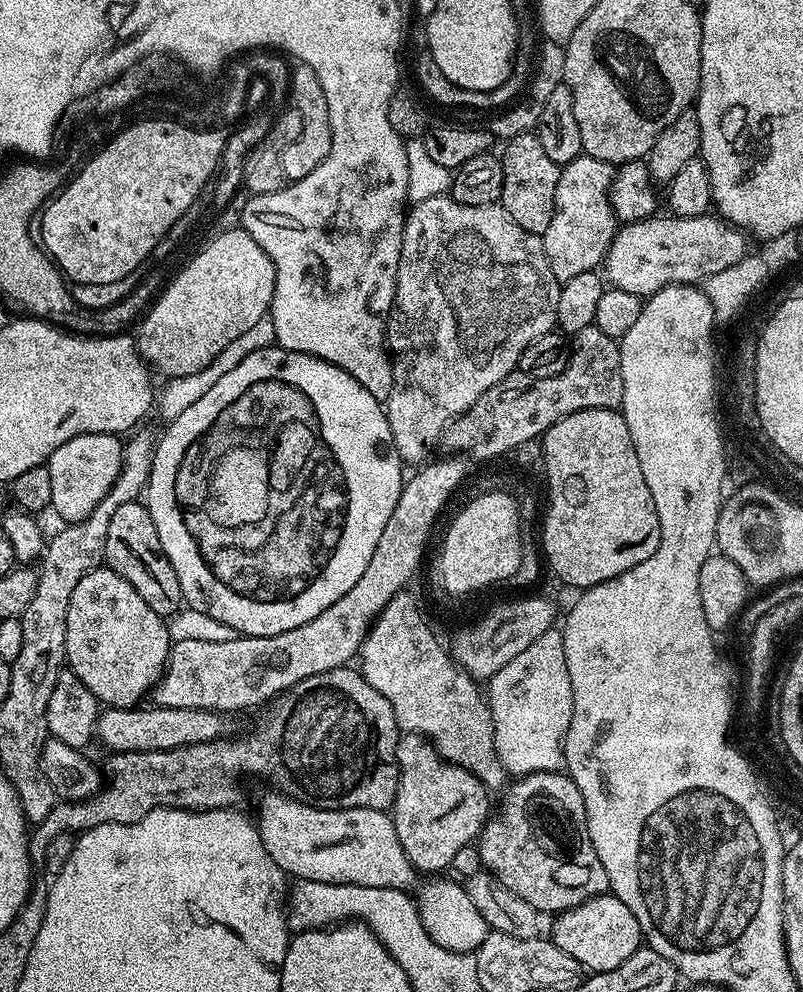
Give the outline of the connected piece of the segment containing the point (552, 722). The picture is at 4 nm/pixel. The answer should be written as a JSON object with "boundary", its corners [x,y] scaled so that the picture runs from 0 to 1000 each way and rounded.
{"boundary":[[[701,636],[665,643],[645,663],[630,667],[606,686],[608,714],[613,717],[613,747],[625,772],[639,783],[702,774],[702,737],[712,723],[710,675],[705,675]]]}

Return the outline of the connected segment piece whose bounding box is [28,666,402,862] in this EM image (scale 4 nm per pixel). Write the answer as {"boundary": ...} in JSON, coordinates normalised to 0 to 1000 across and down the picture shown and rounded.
{"boundary":[[[430,671],[417,673],[416,675],[406,675],[406,679],[391,679],[386,683],[381,683],[376,688],[361,692],[356,697],[350,698],[342,707],[335,709],[324,720],[324,730],[316,731],[305,742],[299,742],[295,746],[275,744],[273,746],[263,746],[262,748],[233,750],[217,756],[182,756],[181,758],[151,758],[136,761],[133,763],[136,766],[134,778],[132,774],[132,789],[123,798],[118,798],[116,802],[106,806],[70,809],[67,817],[62,817],[62,821],[57,821],[57,825],[51,831],[44,832],[39,836],[35,845],[35,866],[41,869],[54,868],[57,861],[57,853],[62,853],[62,849],[67,849],[67,845],[72,845],[72,841],[82,841],[83,839],[98,841],[108,836],[121,835],[128,831],[171,831],[177,825],[182,825],[182,821],[187,821],[194,815],[229,815],[234,819],[255,819],[268,815],[288,815],[295,809],[293,807],[294,793],[298,792],[299,785],[303,782],[320,782],[321,785],[330,786],[334,792],[337,792],[342,797],[350,798],[352,802],[360,802],[371,808],[385,810],[392,815],[460,815],[472,819],[487,816],[493,803],[493,797],[496,796],[496,780],[498,779],[496,768],[493,767],[493,750],[498,747],[501,739],[498,733],[493,731],[491,716],[486,712],[486,708],[481,708],[481,704],[476,704],[476,700],[471,700],[471,696],[466,696],[466,692],[461,692],[461,688],[456,688],[453,680],[442,672]]]}

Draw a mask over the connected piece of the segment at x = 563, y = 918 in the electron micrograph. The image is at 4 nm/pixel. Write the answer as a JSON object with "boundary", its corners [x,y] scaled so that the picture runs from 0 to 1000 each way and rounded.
{"boundary":[[[761,901],[735,905],[710,917],[696,920],[689,927],[692,928],[689,931],[686,928],[685,931],[687,951],[695,954],[695,958],[719,968],[724,977],[737,982],[758,980],[775,974],[775,970],[780,970],[785,962],[800,955],[795,925],[785,921],[785,913],[780,913],[780,909]]]}

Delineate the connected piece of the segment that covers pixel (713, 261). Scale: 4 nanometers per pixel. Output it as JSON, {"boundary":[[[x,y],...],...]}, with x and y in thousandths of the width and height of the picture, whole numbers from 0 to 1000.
{"boundary":[[[818,216],[808,222],[777,226],[768,229],[767,239],[757,250],[755,259],[755,282],[761,289],[785,292],[785,296],[798,300],[813,298],[836,286],[868,286],[870,287],[882,278],[903,272],[907,268],[933,257],[933,239],[920,230],[907,225],[905,222],[892,216],[874,218],[844,218],[841,216]]]}

